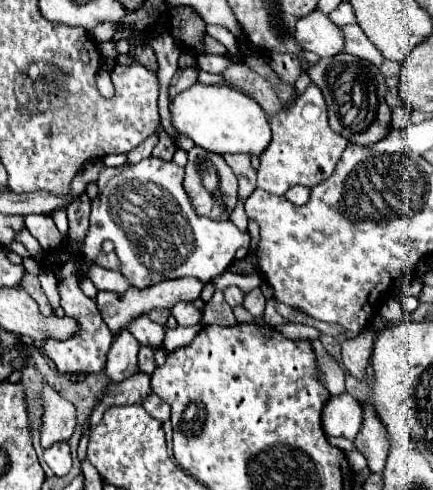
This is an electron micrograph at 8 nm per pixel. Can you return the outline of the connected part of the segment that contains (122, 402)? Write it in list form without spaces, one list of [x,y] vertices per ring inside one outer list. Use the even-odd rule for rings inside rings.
[[[137,372],[129,376],[123,382],[111,382],[105,388],[103,402],[97,406],[97,410],[91,414],[91,424],[97,424],[101,414],[111,408],[111,406],[127,406],[127,404],[137,404],[143,402],[151,394],[151,384],[149,384],[149,374]]]

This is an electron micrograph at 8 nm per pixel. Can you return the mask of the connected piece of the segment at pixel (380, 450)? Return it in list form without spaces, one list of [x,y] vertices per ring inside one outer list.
[[[365,406],[365,416],[363,416],[363,432],[355,438],[355,448],[367,458],[369,470],[371,472],[383,472],[385,460],[387,460],[387,432],[379,418],[375,416],[371,406]]]

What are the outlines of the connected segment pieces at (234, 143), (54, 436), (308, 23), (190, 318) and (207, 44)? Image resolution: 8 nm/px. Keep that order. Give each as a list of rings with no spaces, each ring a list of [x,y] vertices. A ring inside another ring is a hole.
[[[193,84],[169,104],[177,132],[187,134],[197,146],[215,154],[261,154],[271,142],[271,126],[263,108],[247,94],[227,86]]]
[[[49,386],[41,390],[41,402],[43,402],[43,418],[39,430],[41,446],[49,448],[59,440],[67,442],[75,430],[75,406],[61,398]]]
[[[319,10],[297,20],[295,42],[301,50],[313,52],[317,56],[333,56],[343,50],[339,28]]]
[[[175,304],[171,308],[171,314],[175,316],[179,326],[193,326],[201,320],[201,312],[193,304]]]
[[[205,36],[205,38],[203,38],[203,50],[205,50],[205,54],[217,54],[217,56],[225,56],[225,54],[227,54],[225,46],[219,44],[219,42],[217,42],[215,38],[211,38],[211,36]]]

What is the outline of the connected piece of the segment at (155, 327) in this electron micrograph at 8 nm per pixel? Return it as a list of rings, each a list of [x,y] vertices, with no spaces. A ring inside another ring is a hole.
[[[139,316],[135,322],[131,322],[127,326],[131,330],[131,334],[139,340],[141,346],[149,346],[149,348],[163,348],[163,340],[165,340],[165,330],[159,324],[151,324],[151,320],[147,316]]]

